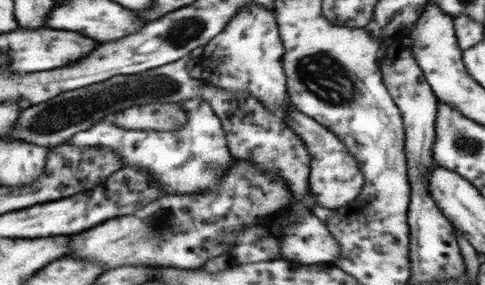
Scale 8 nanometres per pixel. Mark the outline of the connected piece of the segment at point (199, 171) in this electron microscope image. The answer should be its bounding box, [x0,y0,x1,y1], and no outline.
[65,98,237,194]

